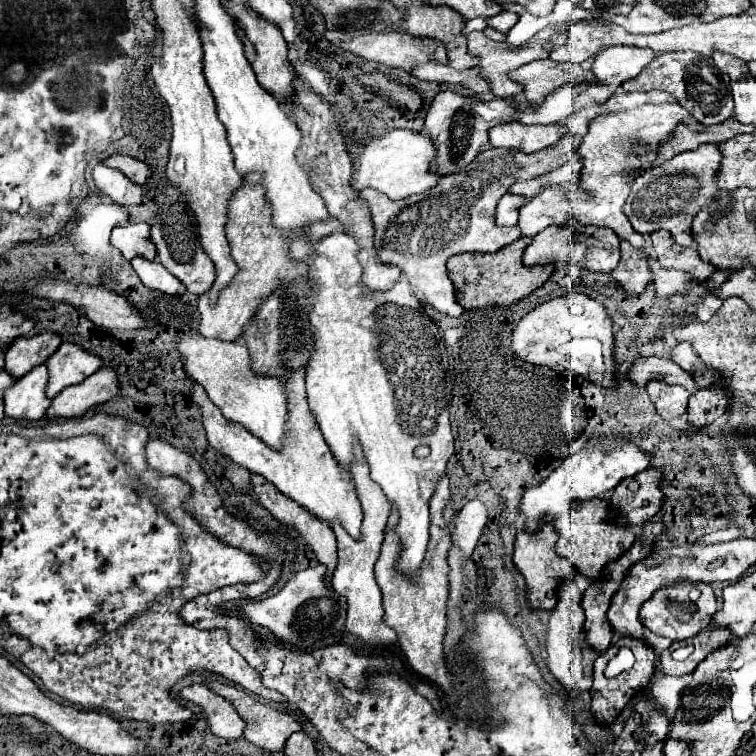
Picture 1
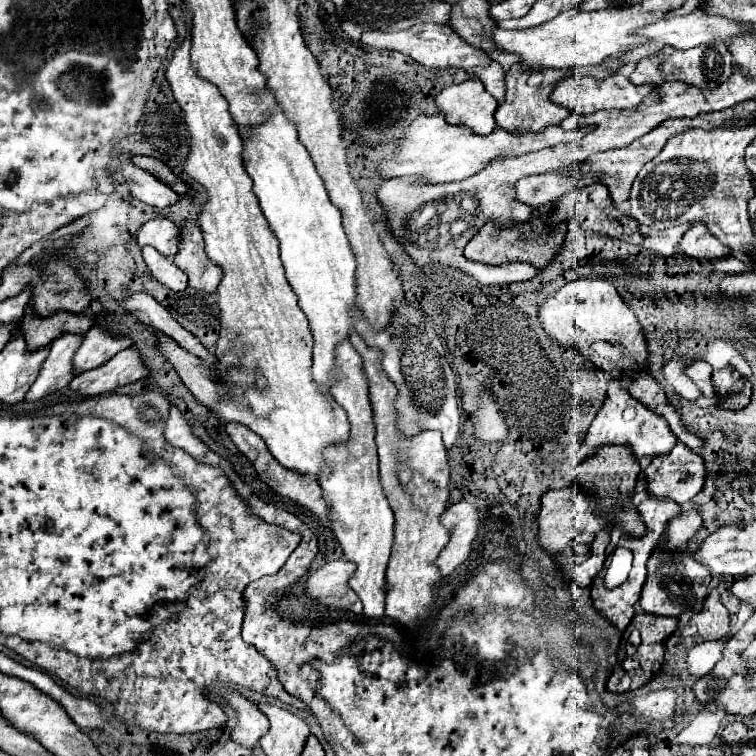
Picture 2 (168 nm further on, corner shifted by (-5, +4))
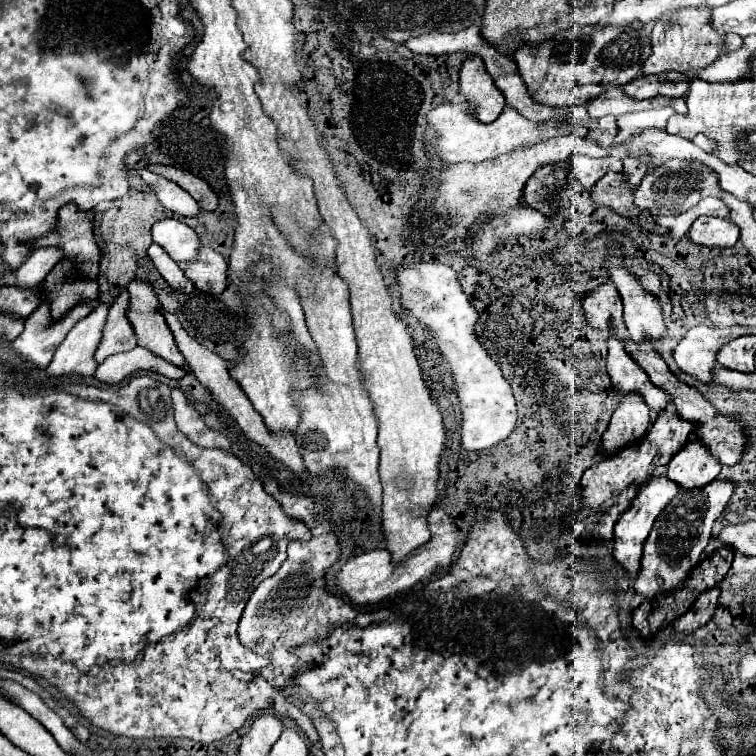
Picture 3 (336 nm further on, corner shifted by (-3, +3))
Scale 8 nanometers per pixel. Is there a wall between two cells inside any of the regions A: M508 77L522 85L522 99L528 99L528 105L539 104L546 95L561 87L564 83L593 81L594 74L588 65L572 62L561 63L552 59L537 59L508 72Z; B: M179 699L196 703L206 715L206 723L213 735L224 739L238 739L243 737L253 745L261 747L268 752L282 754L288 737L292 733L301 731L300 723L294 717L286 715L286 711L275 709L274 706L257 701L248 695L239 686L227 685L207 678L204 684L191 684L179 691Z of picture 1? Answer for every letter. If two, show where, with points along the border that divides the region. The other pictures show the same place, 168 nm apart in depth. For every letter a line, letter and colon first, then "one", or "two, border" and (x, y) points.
A: one
B: two, border (203, 684), (223, 696), (231, 704), (244, 723), (243, 735)

